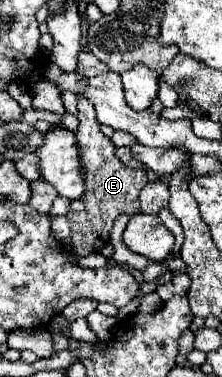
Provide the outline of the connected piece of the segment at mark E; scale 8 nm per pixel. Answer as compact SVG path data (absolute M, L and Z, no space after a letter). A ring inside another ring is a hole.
M78 96L78 132L76 132L76 144L80 152L80 164L84 172L84 182L86 190L82 198L72 200L70 210L66 214L72 230L72 248L78 256L88 256L94 252L100 252L108 244L110 230L114 220L120 214L136 214L140 212L140 190L148 184L148 176L144 170L134 170L124 166L116 154L114 154L114 144L108 136L100 132L100 124L94 114L94 106L82 96Z

